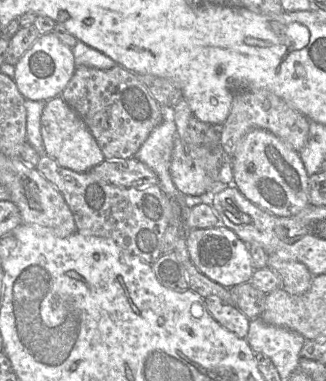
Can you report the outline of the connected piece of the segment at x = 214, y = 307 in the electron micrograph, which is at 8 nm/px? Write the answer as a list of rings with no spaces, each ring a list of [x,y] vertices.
[[[216,296],[205,298],[205,304],[209,313],[221,326],[238,337],[246,338],[250,319],[234,304],[225,303]]]

